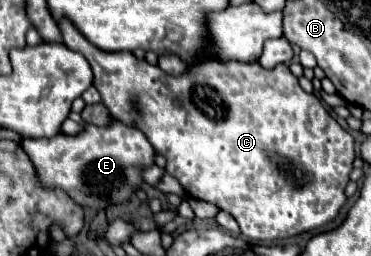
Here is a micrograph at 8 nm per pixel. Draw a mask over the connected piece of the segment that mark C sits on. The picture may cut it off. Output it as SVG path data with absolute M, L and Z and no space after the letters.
M61 18L61 22L57 22L59 30L61 30L61 36L63 36L63 44L69 48L69 50L75 50L79 54L83 54L87 58L87 62L91 64L93 68L93 74L95 74L95 80L93 80L93 86L99 90L101 94L101 102L107 106L107 110L111 112L111 116L127 126L135 126L139 128L143 134L147 134L147 140L151 142L151 146L155 148L155 154L161 154L165 160L167 160L167 166L165 170L175 176L179 180L179 184L185 188L185 192L197 200L203 200L203 202L209 202L213 206L217 206L219 210L231 214L237 222L239 222L239 228L241 232L247 236L247 238L253 238L253 240L283 240L283 238L289 238L289 236L297 236L301 232L309 232L313 228L319 228L327 222L331 222L339 208L345 204L345 186L349 182L349 174L353 170L353 158L355 158L355 150L353 150L353 138L351 134L341 128L337 124L337 120L323 108L321 100L315 96L315 94L307 94L297 78L289 72L289 68L285 64L279 64L271 70L259 66L257 62L255 64L239 64L239 62L231 62L231 64L219 64L219 62L203 62L201 66L197 64L195 70L187 70L185 74L181 76L169 76L165 74L159 66L153 66L149 64L147 60L139 60L133 56L133 52L105 52L93 44L89 44L89 40L85 40L85 36L67 20L67 18Z

